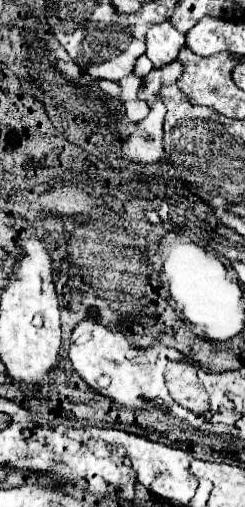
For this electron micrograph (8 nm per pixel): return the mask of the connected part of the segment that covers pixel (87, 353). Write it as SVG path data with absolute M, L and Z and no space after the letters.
M89 312L75 328L73 328L73 336L71 336L71 348L69 348L69 360L71 360L71 364L73 364L73 370L77 370L77 374L93 388L93 390L97 390L97 392L101 392L101 394L105 394L105 396L111 396L113 400L117 400L117 402L123 402L123 406L129 406L129 408L135 408L135 406L143 406L145 402L153 402L153 404L157 404L157 406L161 406L161 410L167 410L169 414L173 414L173 416L177 416L177 418L181 418L181 420L185 420L185 422L189 422L189 428L199 428L199 430L203 430L203 432L209 432L209 430L205 430L203 426L207 426L207 420L203 418L199 418L197 414L193 414L193 410L185 410L183 406L177 406L177 402L173 402L173 398L169 398L169 390L165 390L165 346L151 346L151 348L137 348L135 344L131 344L129 342L129 336L123 332L123 330L115 330L115 328L109 328L109 326L103 326L101 324L101 320L99 320L99 314L97 312Z

